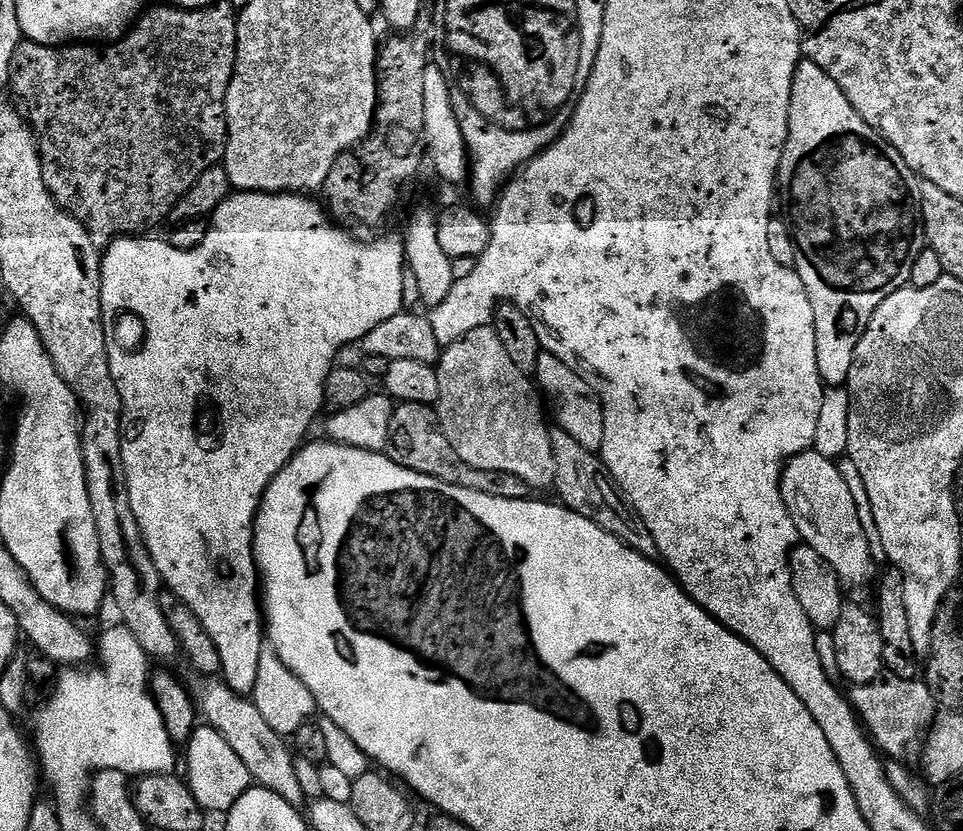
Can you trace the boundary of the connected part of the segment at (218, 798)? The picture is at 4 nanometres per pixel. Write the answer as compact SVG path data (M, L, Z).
M207 726L197 727L187 742L186 751L188 751L186 783L205 813L228 813L234 806L234 802L238 802L238 798L242 798L246 789L253 787L254 781L246 770L246 762L242 762L242 758L238 758L238 754L234 754L230 742L226 742L226 738L222 738L222 734L218 734L218 730Z

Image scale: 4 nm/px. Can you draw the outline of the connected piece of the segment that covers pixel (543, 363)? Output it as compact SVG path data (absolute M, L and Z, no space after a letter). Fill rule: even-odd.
M546 351L540 353L534 380L542 389L550 405L551 415L553 412L557 422L560 423L557 424L559 431L570 434L570 438L574 438L578 446L586 446L586 450L599 453L604 441L604 406L599 395L594 391L593 385L580 373L566 366L562 358ZM550 403L552 403L552 408Z

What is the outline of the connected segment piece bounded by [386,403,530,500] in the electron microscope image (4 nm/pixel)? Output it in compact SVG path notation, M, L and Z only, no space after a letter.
M397 403L393 407L386 454L391 460L398 462L398 466L406 466L418 474L438 478L450 486L478 490L478 494L490 494L494 498L526 500L530 496L530 489L526 481L514 474L487 472L478 470L469 464L461 464L454 446L450 446L446 434L440 428L440 420L436 416L435 407L426 404Z

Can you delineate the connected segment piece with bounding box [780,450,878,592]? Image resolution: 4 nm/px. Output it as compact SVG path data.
M814 450L798 454L784 466L784 473L780 476L780 493L790 518L794 518L801 541L807 547L818 550L818 554L830 562L845 589L853 588L860 592L871 584L873 587L878 576L876 560L872 557L872 544L868 541L856 496L847 478L836 467L833 461Z

